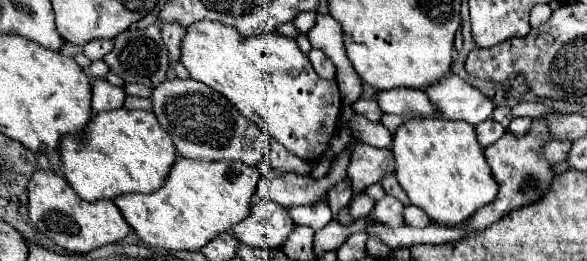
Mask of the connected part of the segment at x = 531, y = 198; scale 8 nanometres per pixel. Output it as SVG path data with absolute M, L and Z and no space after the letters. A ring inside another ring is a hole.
M534 118L528 134L514 136L512 132L504 132L504 136L500 140L486 146L484 154L486 154L486 160L492 168L492 174L494 174L494 178L500 186L500 192L494 198L494 202L486 204L482 210L478 210L478 214L474 218L470 218L466 224L462 224L458 228L484 230L490 224L498 222L508 212L512 212L516 208L522 208L522 206L530 206L530 204L542 200L542 196L550 190L550 184L556 178L556 174L552 170L552 164L548 164L542 156L542 148L550 140L552 140L552 134L550 134L550 128L548 128L546 120L544 118Z

